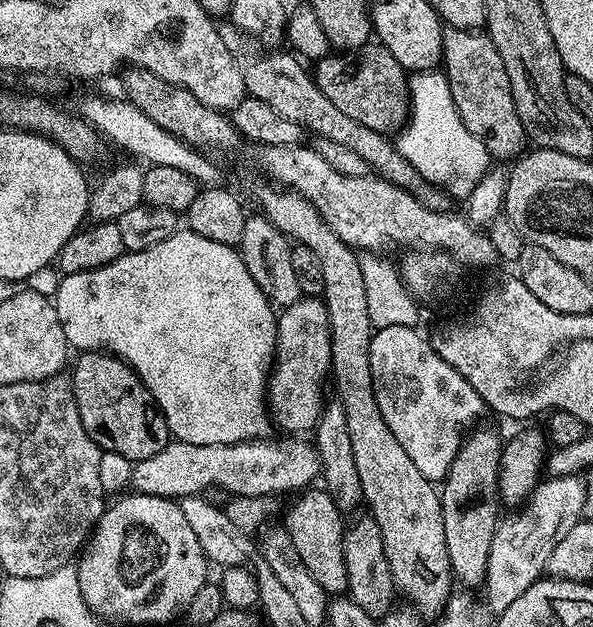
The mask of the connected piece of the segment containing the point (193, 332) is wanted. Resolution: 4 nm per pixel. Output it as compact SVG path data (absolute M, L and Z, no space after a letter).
M186 228L176 230L169 240L161 240L161 244L153 244L153 248L124 252L113 264L105 264L89 272L62 275L63 283L59 291L53 294L57 320L61 320L61 328L67 337L68 347L76 351L102 350L122 358L124 362L139 373L139 379L149 388L153 400L161 408L167 421L172 439L185 444L217 444L218 442L254 442L262 439L269 426L269 407L267 405L267 384L275 364L275 341L277 340L276 307L257 288L253 276L249 276L249 268L245 268L245 260L239 255L238 249L225 244L217 244L217 240L205 240L197 232Z

